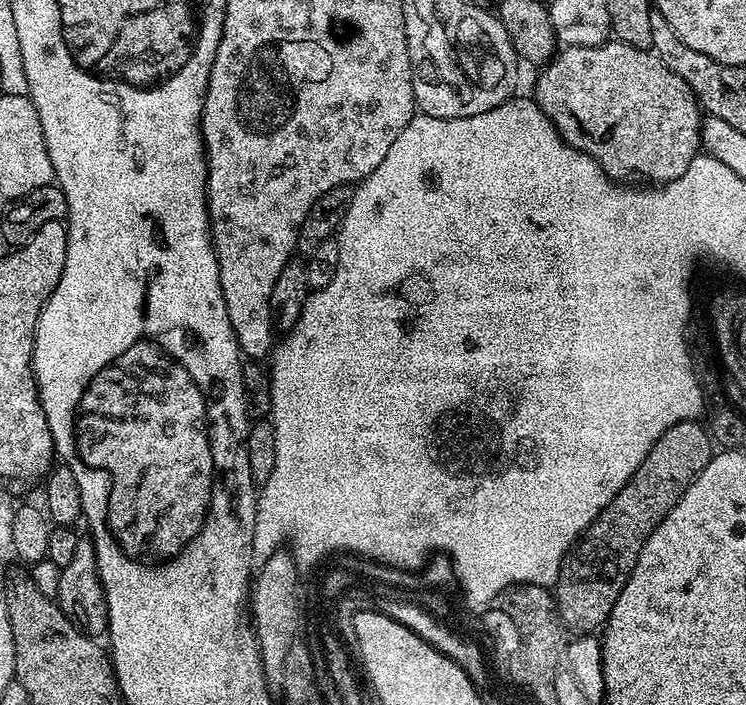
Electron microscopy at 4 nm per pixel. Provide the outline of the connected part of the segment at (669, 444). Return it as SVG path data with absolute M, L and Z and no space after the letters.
M694 420L678 421L674 426L670 426L670 430L666 430L666 434L662 434L662 438L658 438L658 442L654 442L642 466L634 470L626 486L622 486L622 490L614 494L614 498L601 510L596 521L576 539L576 543L564 555L554 585L554 605L561 623L569 633L592 634L603 629L614 602L618 602L618 594L622 594L622 586L628 581L638 562L638 554L646 538L650 538L650 534L660 525L662 518L666 518L666 514L674 510L678 498L682 498L690 482L694 482L694 478L712 460L713 455L714 441L709 435L709 429L703 423Z

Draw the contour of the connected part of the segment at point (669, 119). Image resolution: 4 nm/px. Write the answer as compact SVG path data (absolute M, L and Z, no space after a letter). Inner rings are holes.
M612 38L598 46L564 46L557 51L556 55L539 69L540 77L536 80L536 98L534 97L535 107L544 112L544 116L550 120L552 127L560 137L565 140L570 147L584 152L590 158L596 160L602 171L607 172L610 179L617 182L631 181L631 176L644 175L648 182L655 182L657 185L669 184L674 178L682 178L682 174L686 174L686 166L690 166L690 162L701 151L700 147L700 122L702 119L702 109L700 103L696 101L696 96L690 90L690 86L686 86L686 82L682 82L682 78L678 78L678 74L674 74L674 70L670 70L663 62L657 58L655 52L642 48L635 48L629 44L623 44L622 41Z

